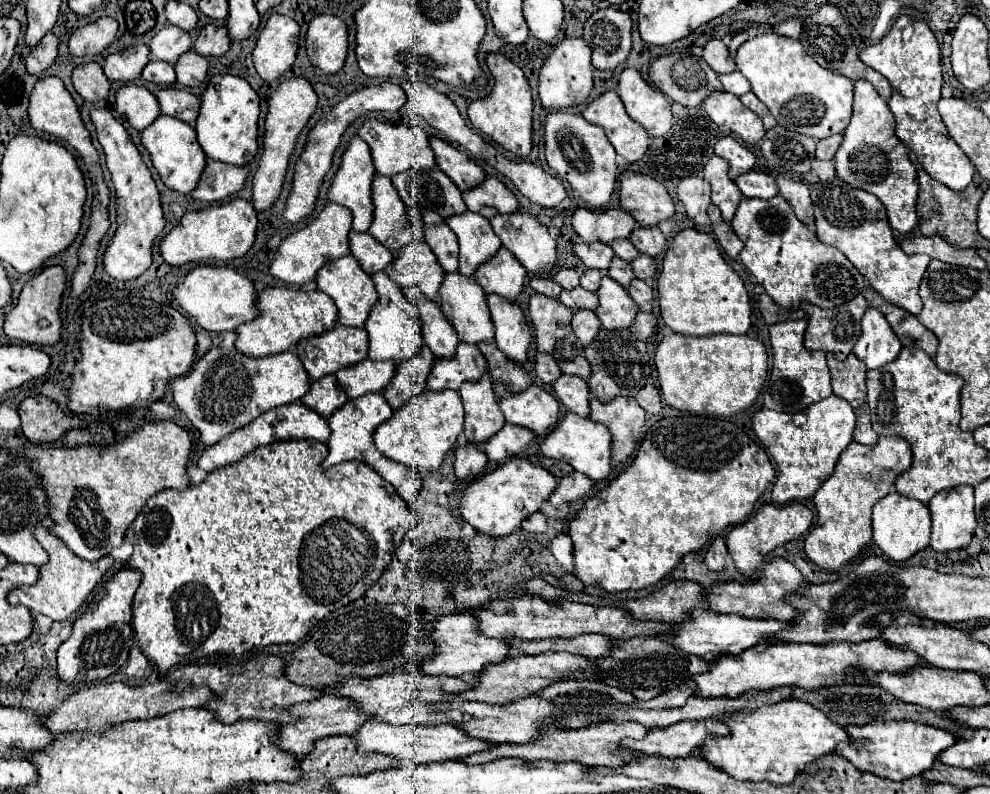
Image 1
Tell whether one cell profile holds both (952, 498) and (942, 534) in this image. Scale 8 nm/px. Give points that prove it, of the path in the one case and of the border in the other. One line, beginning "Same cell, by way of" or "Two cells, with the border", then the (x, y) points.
Same cell, by way of (957, 516)

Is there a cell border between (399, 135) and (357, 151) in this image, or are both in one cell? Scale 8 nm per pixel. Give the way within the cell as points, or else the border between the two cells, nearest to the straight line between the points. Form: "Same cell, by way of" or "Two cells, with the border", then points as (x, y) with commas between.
Two cells, with the border (358, 135), (370, 147), (376, 174)

